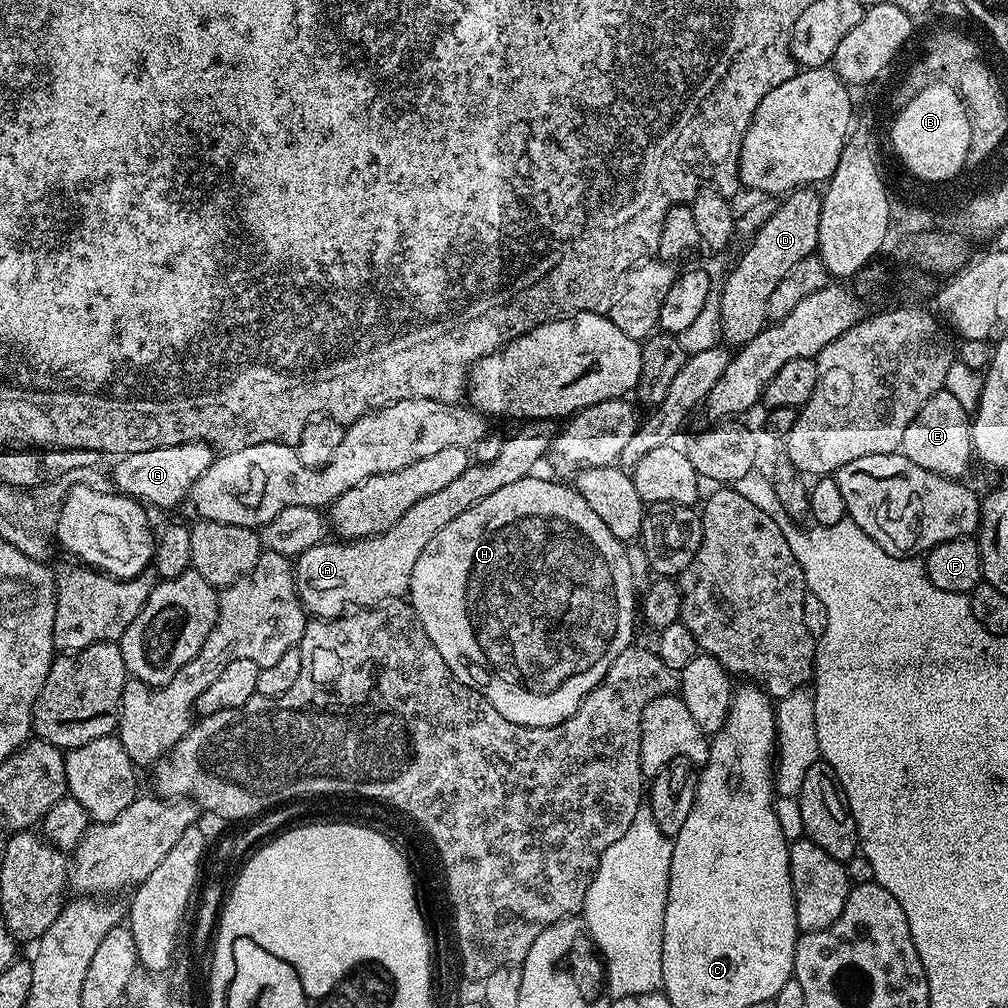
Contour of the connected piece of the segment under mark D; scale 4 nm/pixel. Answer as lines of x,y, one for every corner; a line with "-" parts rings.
815,187
797,188
789,192
777,203
772,217
755,229
748,249
740,256
740,261
732,268
732,273
724,280
724,290
720,297
720,334
728,346
743,346
752,341
769,323
768,307
774,286
802,262
802,258
816,252
818,242
818,222
820,221
821,193

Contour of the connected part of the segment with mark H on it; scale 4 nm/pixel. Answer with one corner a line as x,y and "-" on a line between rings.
539,474
510,482
510,486
502,486
502,490
490,494
490,498
482,498
477,504
472,504
470,510
458,514
454,522
442,526
442,530
430,538
430,546
422,550
418,563
414,565
407,595
430,642
438,646
438,654
446,658
446,666
450,666
452,673
466,686
485,696
490,706
502,714
502,718
535,728
560,724
576,713
586,694
597,688
610,666
614,666
614,658
618,658
618,654
633,643
632,631
636,628
636,620
638,624
638,585
630,574
625,545
614,538
610,530
606,530
606,522
602,522
602,518
590,510
590,502
586,502
575,487
568,485
567,488
556,480
543,480

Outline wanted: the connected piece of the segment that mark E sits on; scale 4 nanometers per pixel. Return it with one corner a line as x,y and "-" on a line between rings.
940,391
922,406
917,416
902,437
899,452
914,466
922,466
922,470
930,470
939,476
964,478
968,467
974,464
972,451
972,425
970,414
959,404
954,394

